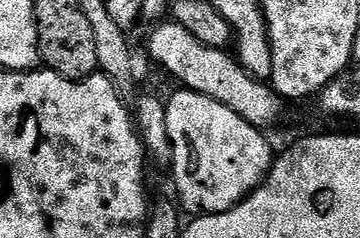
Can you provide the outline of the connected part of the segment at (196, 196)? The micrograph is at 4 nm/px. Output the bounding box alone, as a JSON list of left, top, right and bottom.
[165,88,275,216]

